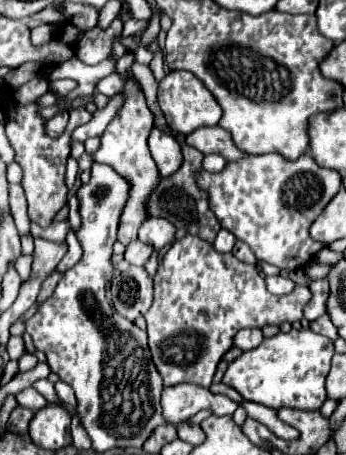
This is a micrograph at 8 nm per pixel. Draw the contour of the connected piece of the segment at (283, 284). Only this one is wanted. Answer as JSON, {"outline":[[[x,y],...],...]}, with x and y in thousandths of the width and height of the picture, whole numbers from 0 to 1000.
{"outline":[[[769,609],[769,626],[775,626],[775,640],[786,640],[792,648],[827,648],[838,640],[850,640],[850,618],[844,613],[827,613],[827,609]]]}

